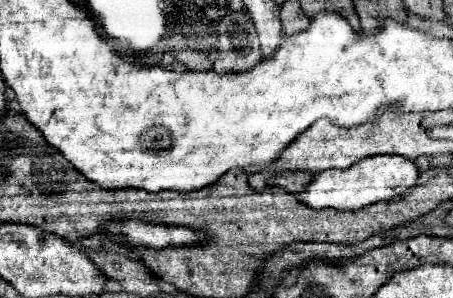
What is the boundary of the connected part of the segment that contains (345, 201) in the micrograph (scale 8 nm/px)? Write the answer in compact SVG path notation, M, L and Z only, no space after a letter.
M369 156L359 160L347 170L323 170L311 178L311 182L295 196L301 204L321 210L361 210L373 202L387 200L403 194L407 188L417 184L417 166L405 156Z

